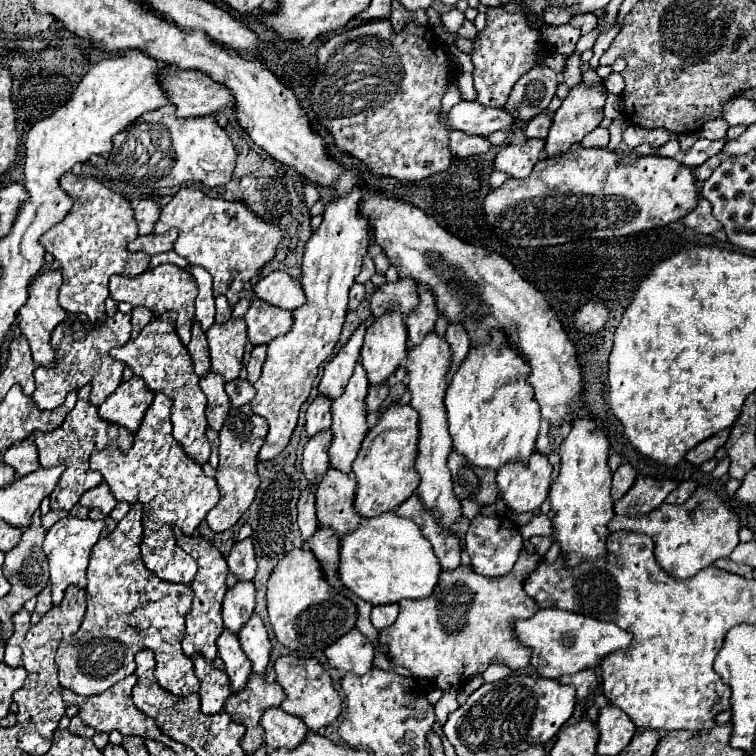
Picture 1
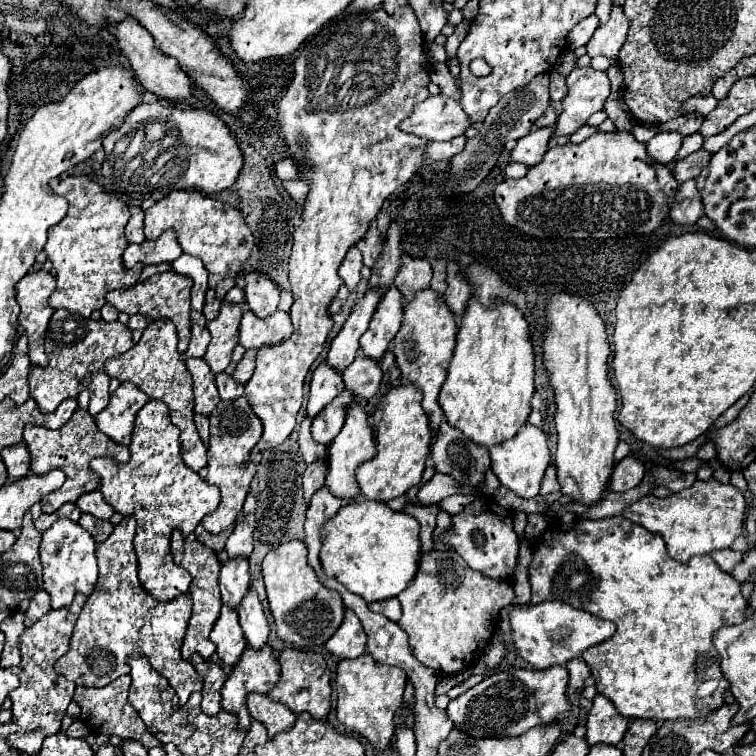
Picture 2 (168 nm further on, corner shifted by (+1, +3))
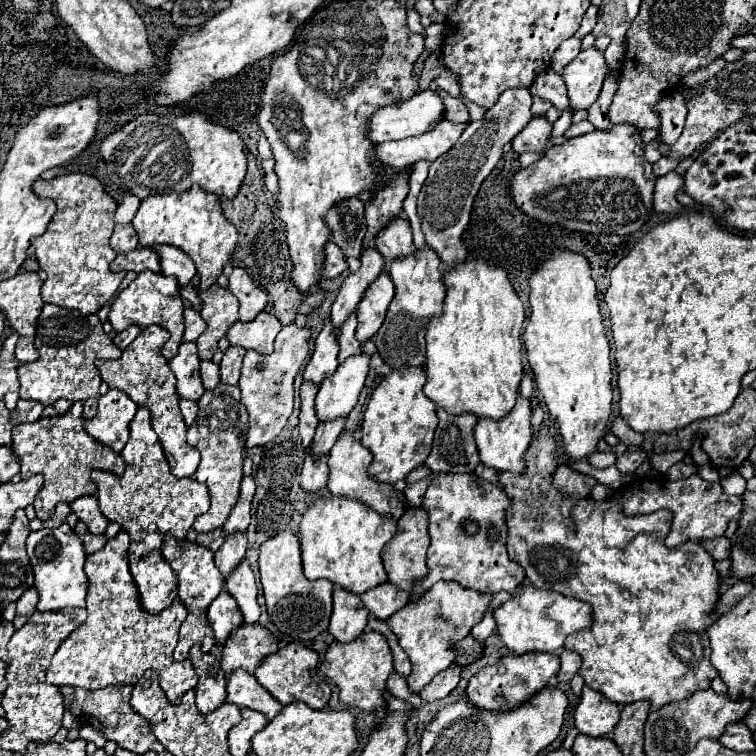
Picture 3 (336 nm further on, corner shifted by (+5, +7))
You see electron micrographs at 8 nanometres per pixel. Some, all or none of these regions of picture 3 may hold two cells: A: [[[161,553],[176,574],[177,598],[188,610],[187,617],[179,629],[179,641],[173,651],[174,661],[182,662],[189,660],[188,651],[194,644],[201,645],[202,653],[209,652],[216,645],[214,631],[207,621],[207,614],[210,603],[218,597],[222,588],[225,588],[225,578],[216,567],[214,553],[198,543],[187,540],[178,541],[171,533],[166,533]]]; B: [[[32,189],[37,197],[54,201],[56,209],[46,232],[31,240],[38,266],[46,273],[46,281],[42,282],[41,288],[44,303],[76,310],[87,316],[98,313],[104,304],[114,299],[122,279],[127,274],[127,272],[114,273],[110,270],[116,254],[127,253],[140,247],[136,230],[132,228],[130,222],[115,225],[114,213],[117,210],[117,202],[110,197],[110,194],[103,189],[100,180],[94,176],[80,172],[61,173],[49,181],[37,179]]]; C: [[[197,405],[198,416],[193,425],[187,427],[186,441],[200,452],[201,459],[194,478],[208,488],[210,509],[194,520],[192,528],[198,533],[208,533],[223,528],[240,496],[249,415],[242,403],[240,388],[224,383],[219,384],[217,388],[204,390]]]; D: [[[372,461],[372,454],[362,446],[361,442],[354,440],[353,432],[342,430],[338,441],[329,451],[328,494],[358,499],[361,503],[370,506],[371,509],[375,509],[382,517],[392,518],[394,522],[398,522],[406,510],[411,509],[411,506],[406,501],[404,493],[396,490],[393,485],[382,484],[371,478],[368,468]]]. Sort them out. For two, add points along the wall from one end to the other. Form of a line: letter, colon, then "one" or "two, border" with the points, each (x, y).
A: one
B: two, border (115, 225), (109, 236), (109, 246), (116, 253)
C: one
D: one

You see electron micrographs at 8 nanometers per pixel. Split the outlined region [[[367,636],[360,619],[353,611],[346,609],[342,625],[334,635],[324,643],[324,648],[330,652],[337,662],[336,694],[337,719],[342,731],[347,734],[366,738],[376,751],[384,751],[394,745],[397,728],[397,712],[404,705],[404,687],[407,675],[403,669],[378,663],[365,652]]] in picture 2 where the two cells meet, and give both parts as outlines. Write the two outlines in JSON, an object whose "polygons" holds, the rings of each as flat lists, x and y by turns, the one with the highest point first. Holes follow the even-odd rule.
{"polygons":[[[346,609,342,625,339,625,338,630,323,646,336,662,340,662,361,657,365,652,366,642,367,636,360,619,353,611]],[[364,652,361,657,337,662,336,667,337,719,342,731,366,738,376,751,384,751,394,745,397,728,397,712,404,705,404,687,407,675,403,669,378,663]]]}

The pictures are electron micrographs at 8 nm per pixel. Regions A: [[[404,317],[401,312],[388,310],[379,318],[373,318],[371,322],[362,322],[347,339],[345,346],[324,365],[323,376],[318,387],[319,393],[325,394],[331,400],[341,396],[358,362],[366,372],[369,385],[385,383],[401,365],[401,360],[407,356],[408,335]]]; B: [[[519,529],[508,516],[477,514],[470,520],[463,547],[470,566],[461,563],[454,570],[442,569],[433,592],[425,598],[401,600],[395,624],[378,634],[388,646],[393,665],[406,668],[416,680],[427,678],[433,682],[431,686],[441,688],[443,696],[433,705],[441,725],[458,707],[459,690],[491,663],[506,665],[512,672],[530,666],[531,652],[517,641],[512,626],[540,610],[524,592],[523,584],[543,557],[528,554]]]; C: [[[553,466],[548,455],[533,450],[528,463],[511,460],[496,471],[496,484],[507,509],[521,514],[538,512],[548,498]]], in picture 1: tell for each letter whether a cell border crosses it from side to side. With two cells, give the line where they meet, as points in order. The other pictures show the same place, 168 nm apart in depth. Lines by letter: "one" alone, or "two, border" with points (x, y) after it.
A: two, border (369, 322), (365, 328), (359, 349), (359, 361)
B: two, border (523, 546), (510, 571), (504, 575), (488, 577), (477, 573), (471, 566)
C: one

